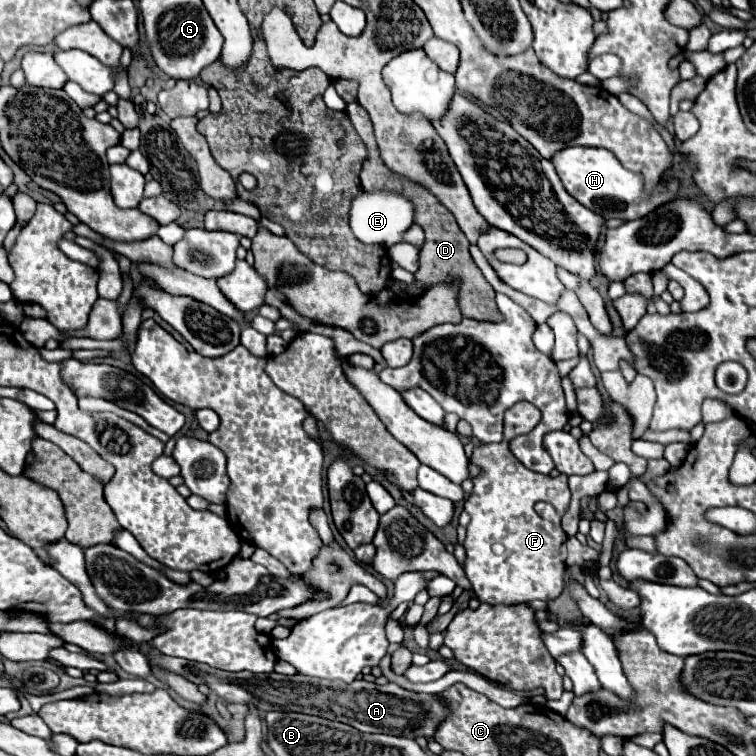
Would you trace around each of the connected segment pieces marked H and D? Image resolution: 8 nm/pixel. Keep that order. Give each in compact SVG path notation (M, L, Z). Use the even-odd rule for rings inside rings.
M567 147L561 153L553 157L553 165L567 189L581 205L591 209L593 213L601 215L603 219L623 219L623 221L633 221L649 215L653 209L667 205L669 201L675 201L679 197L679 179L671 173L667 179L667 193L665 187L655 185L651 195L645 195L643 191L643 175L633 173L613 157L607 149L589 149L589 147Z
M337 79L333 81L333 85L338 95L346 102L347 109L345 113L349 115L355 131L361 135L363 143L367 145L367 161L363 161L363 171L361 171L361 187L363 189L397 189L401 193L407 193L407 197L417 205L417 225L425 231L425 245L421 247L421 267L419 271L415 273L415 283L407 285L407 283L399 283L395 279L389 279L387 281L387 289L391 289L395 295L401 295L401 293L407 293L409 297L417 297L421 293L425 293L427 289L431 289L435 285L435 279L457 279L459 281L459 295L457 295L457 301L459 301L459 307L461 307L461 313L463 317L471 317L471 319L481 319L481 321L501 321L501 313L495 305L495 291L493 287L485 281L485 277L481 275L481 271L477 269L477 265L473 265L473 259L469 255L469 241L467 237L461 233L453 213L441 205L441 201L431 193L427 191L425 187L421 187L419 183L403 177L403 175L397 175L393 173L391 169L387 169L387 165L383 163L381 155L379 155L379 147L377 147L377 141L375 141L375 135L373 135L373 125L371 125L371 119L369 115L365 113L365 109L361 109L357 103L351 103L356 100L358 83L357 81L347 81L347 79Z

